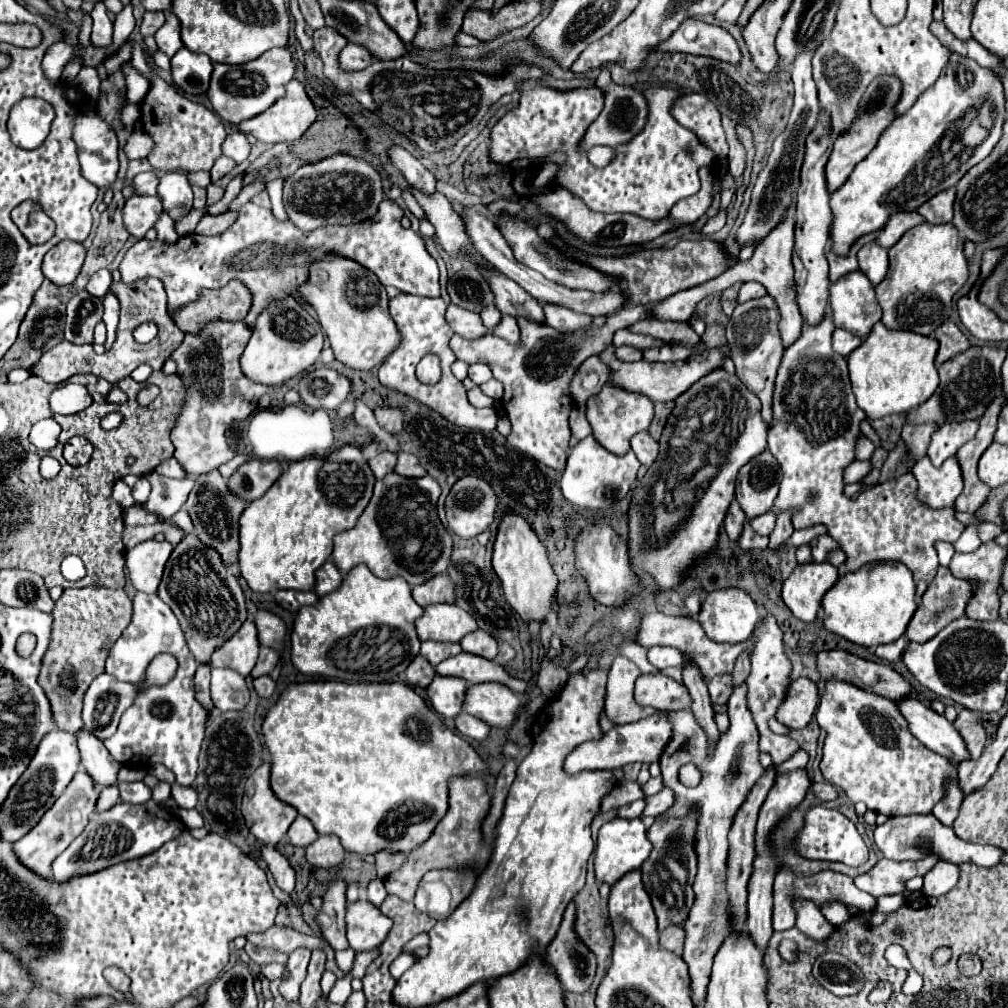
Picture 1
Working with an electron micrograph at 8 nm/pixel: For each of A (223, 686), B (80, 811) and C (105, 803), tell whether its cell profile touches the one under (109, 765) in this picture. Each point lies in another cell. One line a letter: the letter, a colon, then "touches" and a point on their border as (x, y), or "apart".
A: apart
B: touches (91, 779)
C: touches (107, 786)

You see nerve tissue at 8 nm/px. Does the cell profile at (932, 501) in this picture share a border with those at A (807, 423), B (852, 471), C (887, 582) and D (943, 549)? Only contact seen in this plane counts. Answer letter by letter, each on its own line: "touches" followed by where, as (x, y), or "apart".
A: touches (922, 501)
B: apart
C: apart
D: apart

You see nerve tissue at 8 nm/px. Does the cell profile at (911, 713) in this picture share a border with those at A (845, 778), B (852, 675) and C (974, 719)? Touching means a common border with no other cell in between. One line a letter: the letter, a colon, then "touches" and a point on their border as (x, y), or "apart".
A: touches (921, 741)
B: touches (905, 698)
C: touches (963, 740)

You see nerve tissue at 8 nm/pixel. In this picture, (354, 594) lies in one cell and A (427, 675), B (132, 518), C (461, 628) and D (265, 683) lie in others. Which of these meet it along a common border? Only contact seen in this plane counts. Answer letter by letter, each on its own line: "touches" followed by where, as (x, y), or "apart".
A: touches (409, 665)
B: apart
C: touches (416, 628)
D: apart

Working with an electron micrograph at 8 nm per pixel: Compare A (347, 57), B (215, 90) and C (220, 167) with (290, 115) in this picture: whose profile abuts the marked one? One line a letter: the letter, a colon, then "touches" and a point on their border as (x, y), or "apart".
A: apart
B: touches (269, 107)
C: apart

